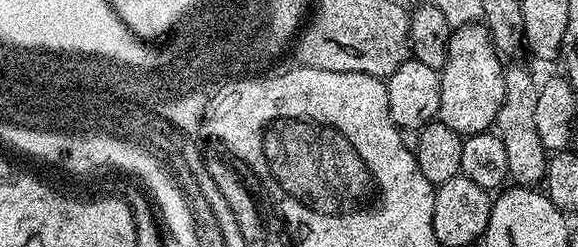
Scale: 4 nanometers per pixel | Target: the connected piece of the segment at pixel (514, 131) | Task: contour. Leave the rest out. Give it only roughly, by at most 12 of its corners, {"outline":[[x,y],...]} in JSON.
{"outline":[[527,68],[504,71],[505,102],[493,125],[505,142],[508,177],[535,186],[549,153],[537,134]]}

